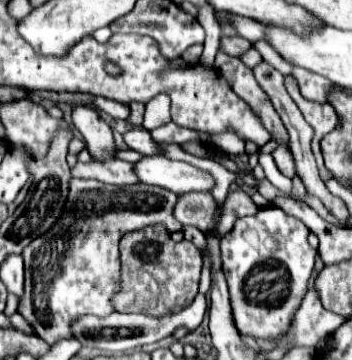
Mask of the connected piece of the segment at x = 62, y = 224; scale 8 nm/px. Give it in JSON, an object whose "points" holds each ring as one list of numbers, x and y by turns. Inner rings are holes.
{"points":[[71,178,67,216,25,250,25,292,17,312,47,344,75,338,71,324,87,314,109,316,115,312,113,296,121,290,119,240,125,232,163,224,169,234,183,228,173,216,177,194,149,184,111,186,97,180]]}

